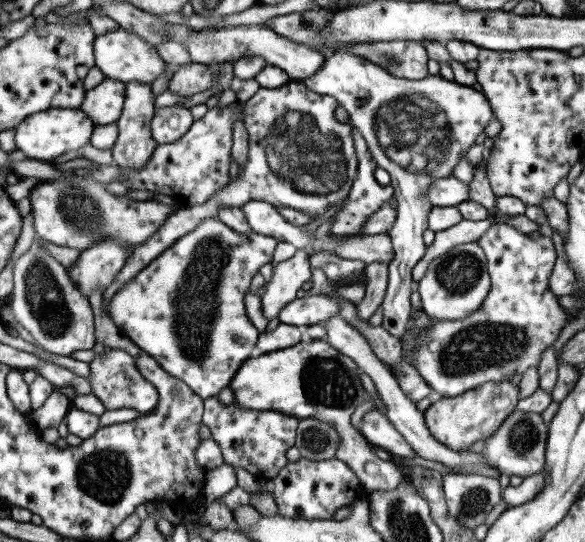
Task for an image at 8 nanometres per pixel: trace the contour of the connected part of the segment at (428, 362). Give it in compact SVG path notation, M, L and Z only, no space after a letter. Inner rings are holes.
M495 222L475 243L486 257L485 267L490 279L487 296L477 311L461 319L441 320L429 316L429 328L417 340L408 361L432 393L441 398L461 395L485 382L510 380L516 373L521 375L529 366L537 367L540 353L553 345L567 318L567 311L559 307L556 296L549 291L547 278L557 259L549 237L541 236L533 241L527 234L517 232L506 223Z

